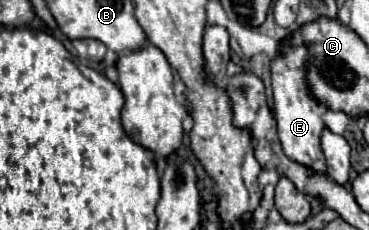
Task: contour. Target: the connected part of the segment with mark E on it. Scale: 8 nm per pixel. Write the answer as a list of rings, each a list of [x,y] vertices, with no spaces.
[[[307,46],[281,48],[271,60],[271,78],[273,78],[273,114],[277,120],[277,134],[283,146],[283,154],[297,164],[325,174],[325,156],[321,152],[321,130],[323,130],[323,112],[325,106],[315,102],[309,96],[305,84],[305,62],[307,62]]]

